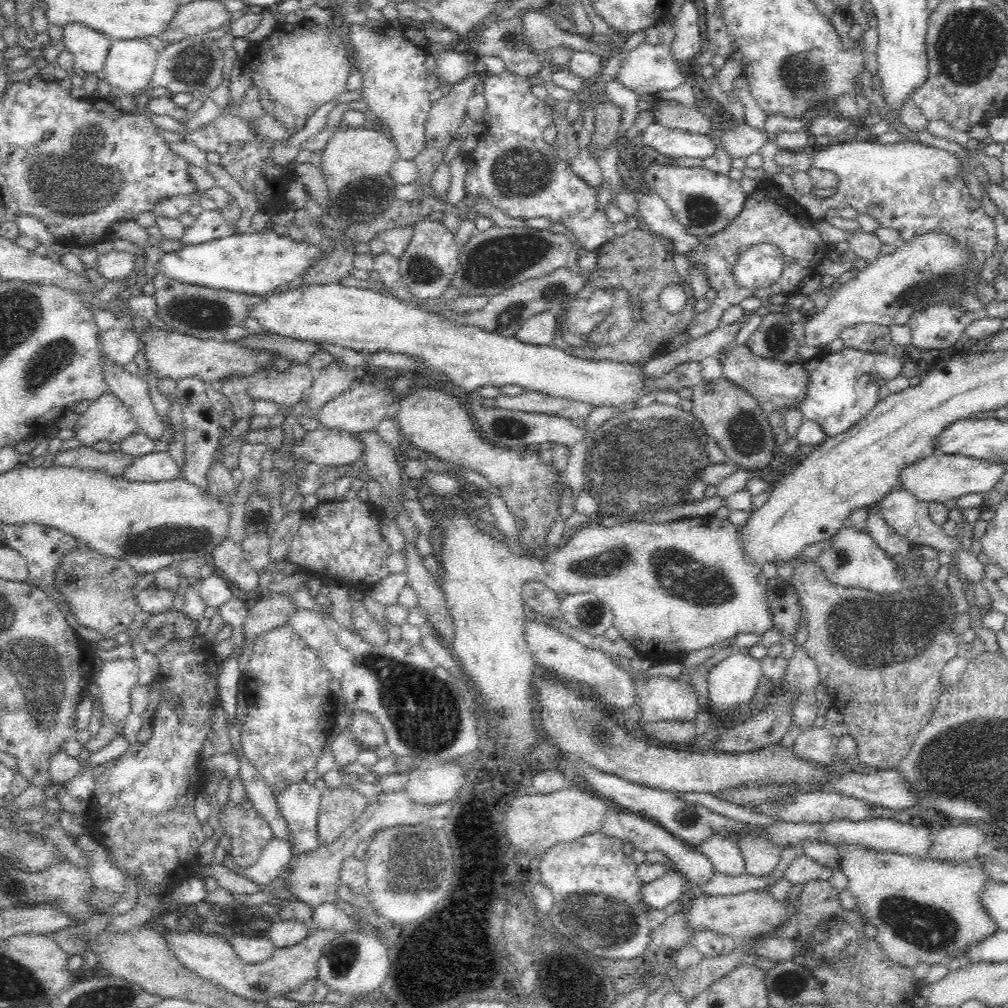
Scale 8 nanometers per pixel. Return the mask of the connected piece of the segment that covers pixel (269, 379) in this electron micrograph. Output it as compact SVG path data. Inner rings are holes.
M302 363L293 365L288 372L252 378L245 390L250 400L270 400L282 407L292 407L303 401L305 392L318 375L318 370L312 372L310 366Z

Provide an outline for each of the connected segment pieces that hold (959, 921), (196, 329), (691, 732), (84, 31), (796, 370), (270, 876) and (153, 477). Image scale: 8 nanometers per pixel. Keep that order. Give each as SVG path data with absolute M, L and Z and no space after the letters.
M856 843L833 846L839 856L839 868L848 878L848 892L857 898L858 915L876 928L875 941L892 962L913 969L918 964L946 963L952 953L961 952L970 944L996 932L994 921L978 900L979 892L990 878L990 873L973 861L953 865L928 857L920 859L887 852L876 852Z
M160 272L154 274L152 284L155 288L153 297L156 299L158 318L166 322L171 330L200 337L200 339L221 337L222 329L234 325L243 325L246 318L250 317L250 308L266 300L266 296L186 284L172 280Z
M639 720L639 724L635 724L635 731L646 732L651 737L661 741L662 744L669 743L689 743L690 740L696 738L696 732L693 721L646 721Z
M80 22L62 26L62 43L72 54L74 65L81 75L96 74L104 70L104 62L110 50L110 40Z
M731 343L717 354L721 364L722 379L742 387L762 407L764 414L774 409L786 412L788 408L799 410L799 404L805 391L805 374L802 363L772 360L772 357L761 357L752 352L746 343Z
M272 837L266 846L260 851L258 860L248 867L248 870L236 871L244 878L250 878L260 885L270 885L278 874L282 872L282 868L290 862L294 857L291 852L290 843L284 839Z
M153 451L143 456L135 457L132 464L124 470L123 476L129 481L152 481L155 483L180 479L182 474L183 468L168 453Z

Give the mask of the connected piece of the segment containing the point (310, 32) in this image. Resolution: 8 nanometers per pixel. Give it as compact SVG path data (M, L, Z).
M311 21L297 24L277 23L268 38L251 45L239 63L250 70L252 90L258 91L258 103L266 115L272 115L284 128L288 136L295 135L306 126L310 118L324 104L347 92L347 81L352 72L350 48L342 38L330 29L322 29Z

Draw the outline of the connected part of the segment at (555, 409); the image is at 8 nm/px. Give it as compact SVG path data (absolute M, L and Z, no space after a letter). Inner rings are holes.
M524 391L518 396L499 394L495 399L495 406L506 410L529 413L554 413L554 415L564 415L565 417L582 419L584 421L587 420L590 412L596 407L534 391Z

